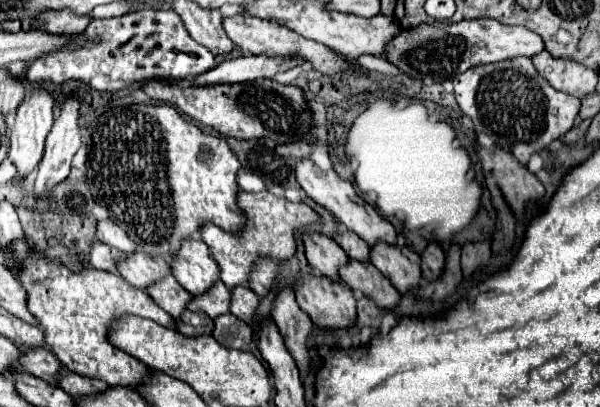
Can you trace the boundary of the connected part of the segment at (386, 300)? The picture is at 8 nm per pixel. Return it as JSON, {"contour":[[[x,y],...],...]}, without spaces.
{"contour":[[[350,259],[338,271],[338,275],[350,289],[374,299],[378,307],[392,309],[400,301],[400,293],[396,291],[396,287],[392,287],[392,283],[372,263]]]}

